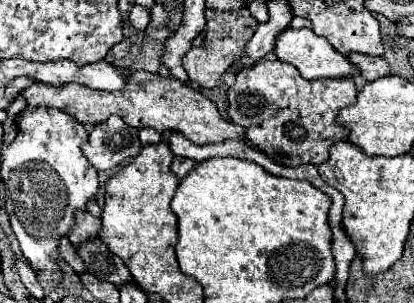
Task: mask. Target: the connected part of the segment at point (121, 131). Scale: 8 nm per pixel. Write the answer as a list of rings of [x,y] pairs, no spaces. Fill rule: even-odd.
[[[111,116],[95,126],[83,152],[97,170],[109,170],[125,158],[135,158],[139,154],[141,142],[137,132],[139,130],[133,130],[133,126],[125,124],[119,116]]]

